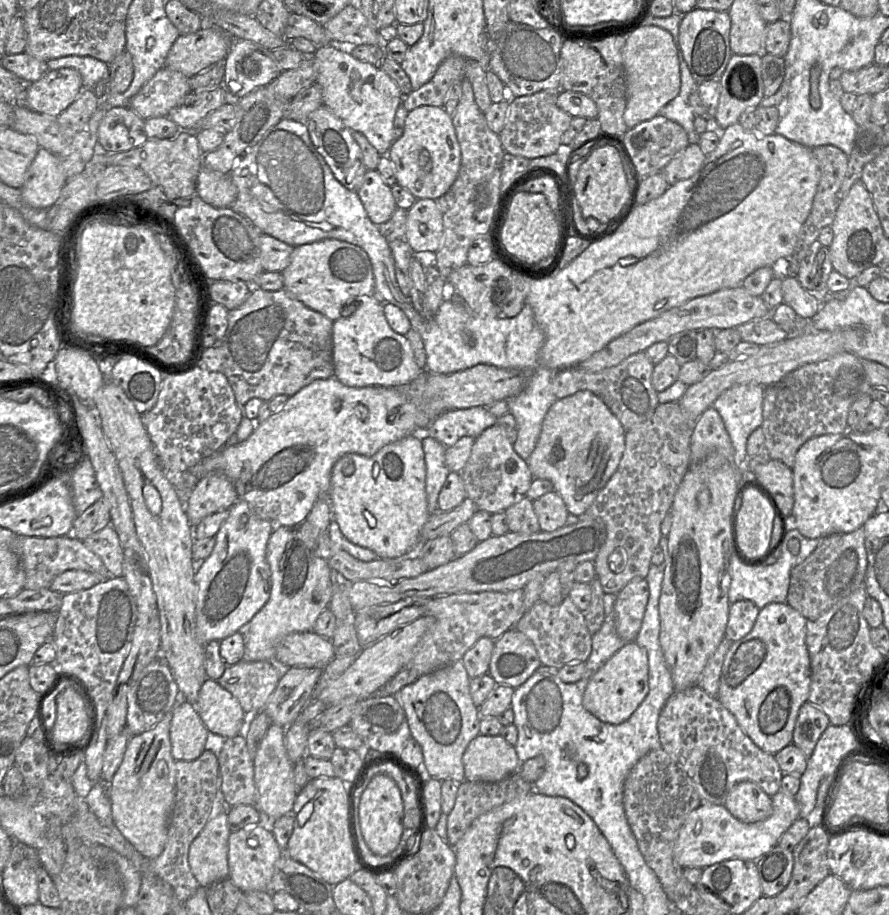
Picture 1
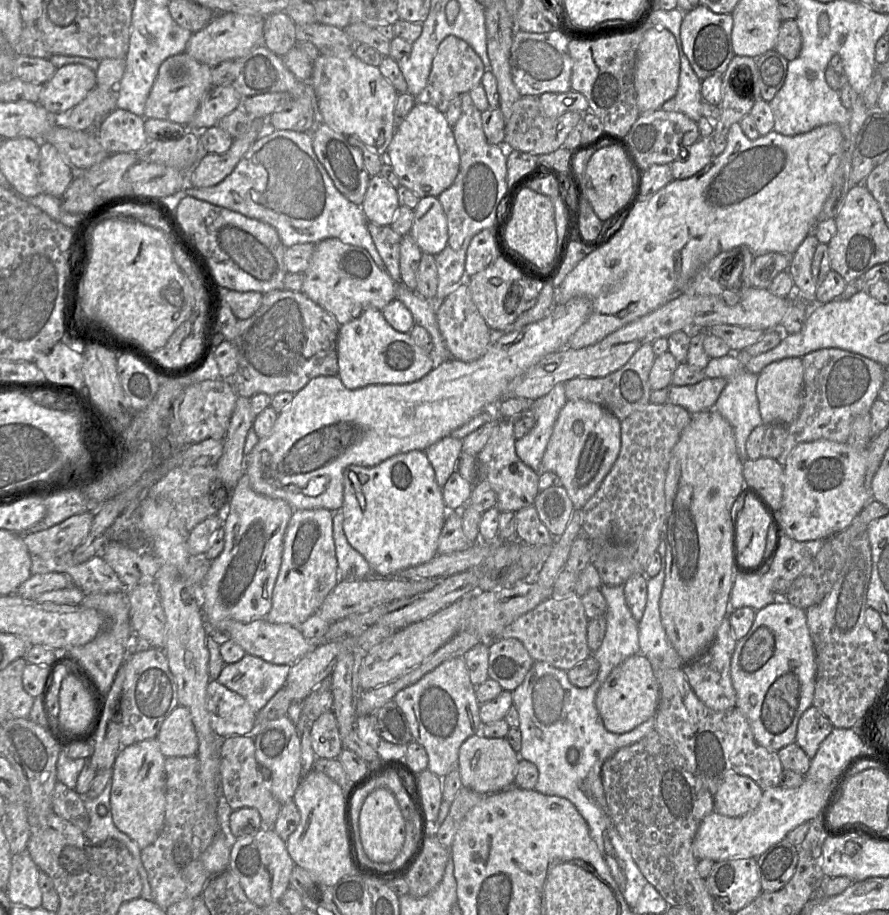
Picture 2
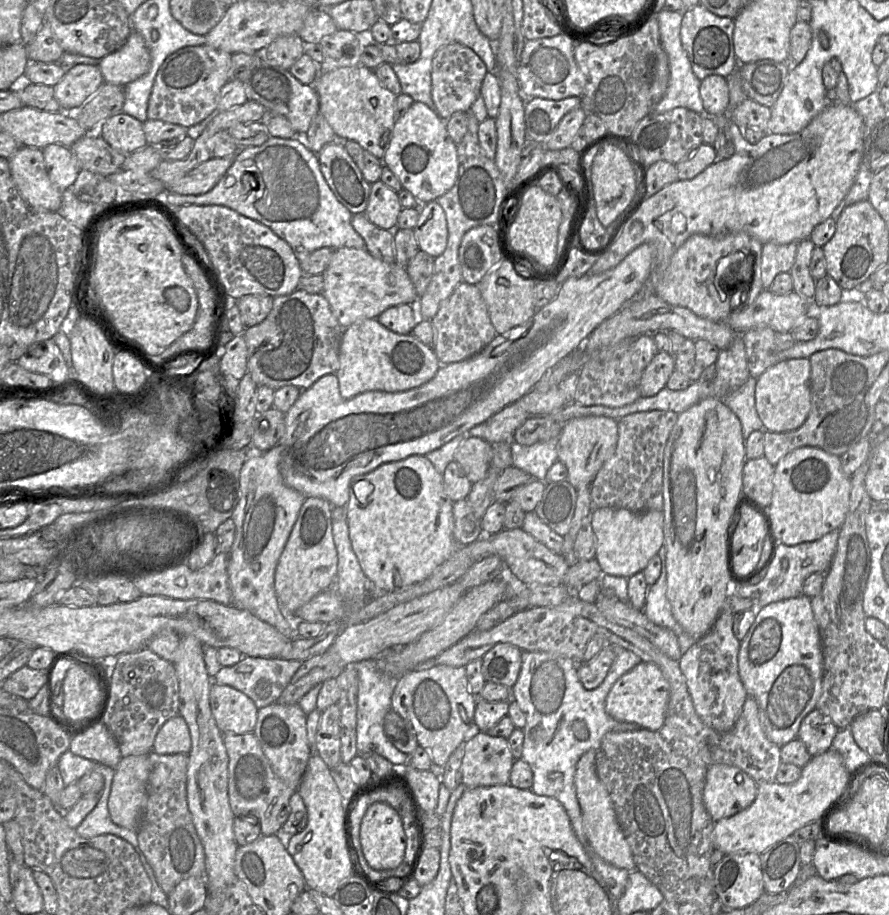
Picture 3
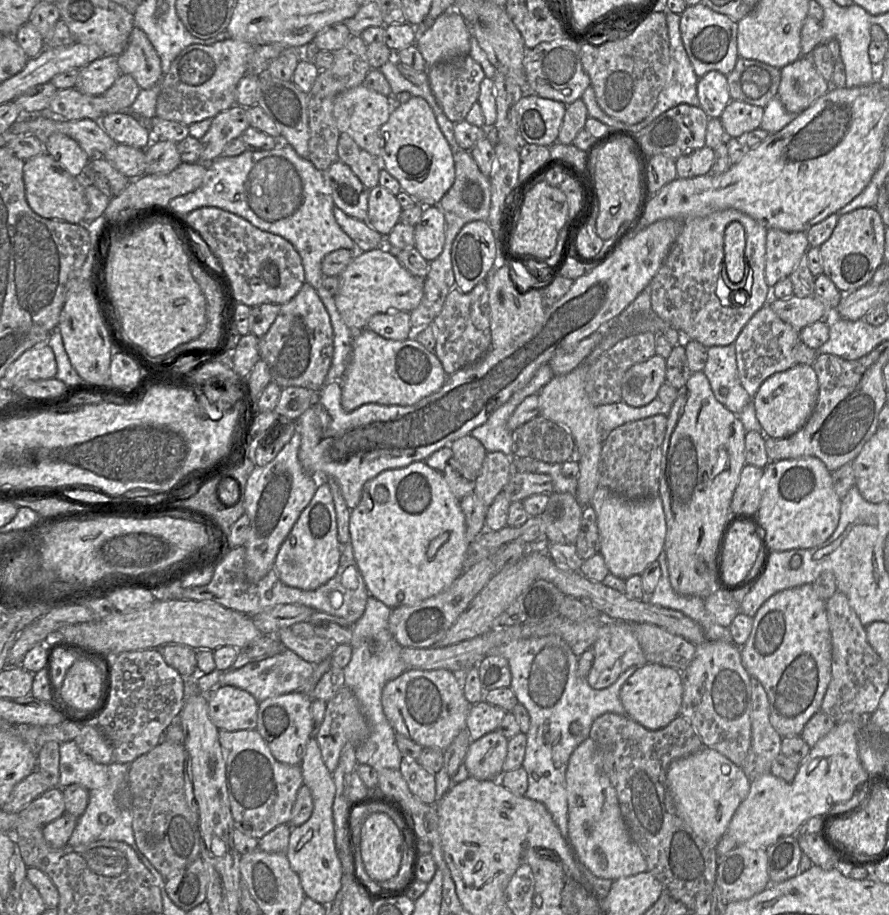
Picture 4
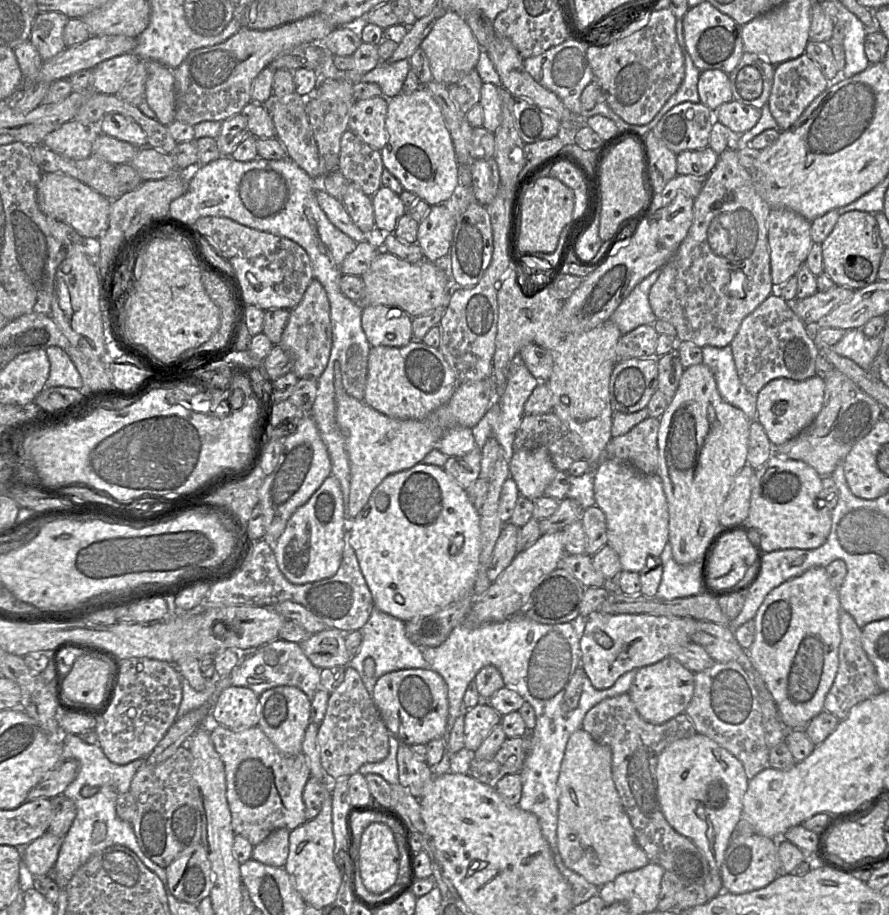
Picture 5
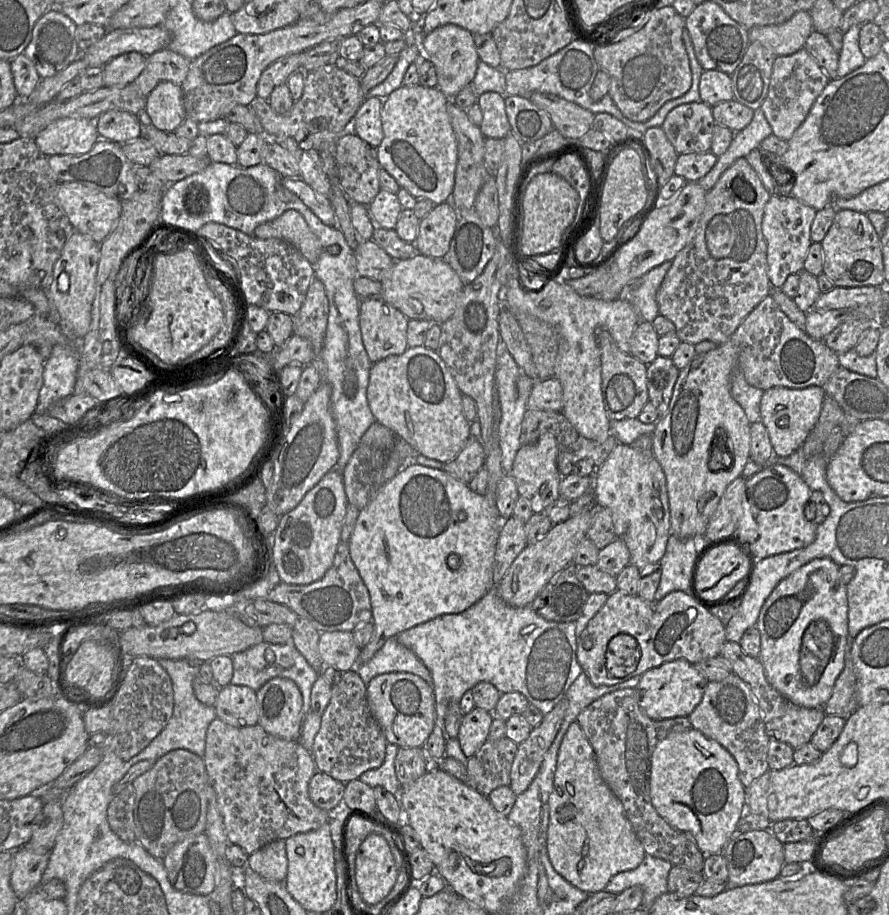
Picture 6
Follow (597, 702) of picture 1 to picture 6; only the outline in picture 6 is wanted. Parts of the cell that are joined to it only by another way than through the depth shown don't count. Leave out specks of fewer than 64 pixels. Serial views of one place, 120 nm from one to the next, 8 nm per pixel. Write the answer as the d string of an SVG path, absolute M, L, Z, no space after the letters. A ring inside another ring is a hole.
M685 659L666 662L641 675L636 687L639 693L639 705L653 720L688 717L701 702L708 682L696 666Z

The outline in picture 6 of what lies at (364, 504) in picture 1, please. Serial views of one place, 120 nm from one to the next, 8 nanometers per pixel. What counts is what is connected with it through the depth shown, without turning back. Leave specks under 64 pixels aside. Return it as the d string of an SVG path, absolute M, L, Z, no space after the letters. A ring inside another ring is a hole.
M408 462L390 481L384 484L368 505L360 510L352 535L348 541L351 559L369 592L372 607L371 621L374 625L372 638L360 651L358 663L363 664L369 661L390 637L395 637L405 630L443 614L461 613L478 602L489 590L495 587L493 581L493 564L501 529L501 521L495 502L490 502L484 495L473 492L466 483L441 469L434 469L415 462Z

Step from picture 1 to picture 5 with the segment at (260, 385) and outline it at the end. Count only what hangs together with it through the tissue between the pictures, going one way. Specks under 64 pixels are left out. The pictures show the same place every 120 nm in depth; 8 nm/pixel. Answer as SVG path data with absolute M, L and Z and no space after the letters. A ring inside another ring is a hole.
M313 278L300 303L290 310L290 316L279 345L293 358L292 372L299 378L318 380L325 370L332 346L330 304L322 284Z

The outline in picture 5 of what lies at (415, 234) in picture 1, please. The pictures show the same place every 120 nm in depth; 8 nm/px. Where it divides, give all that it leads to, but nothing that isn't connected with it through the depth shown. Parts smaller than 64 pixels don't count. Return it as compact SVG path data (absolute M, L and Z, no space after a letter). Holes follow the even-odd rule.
M445 204L430 206L417 232L417 243L425 259L435 262L449 253L456 223L457 218Z

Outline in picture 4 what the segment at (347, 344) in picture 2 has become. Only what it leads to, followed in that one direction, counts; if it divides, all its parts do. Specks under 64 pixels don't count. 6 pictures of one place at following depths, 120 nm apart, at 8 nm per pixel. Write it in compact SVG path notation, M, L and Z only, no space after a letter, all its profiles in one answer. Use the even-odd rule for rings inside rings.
M368 328L355 332L352 352L341 378L341 405L351 412L361 405L411 406L437 392L445 383L447 375L435 355L414 337L390 340Z

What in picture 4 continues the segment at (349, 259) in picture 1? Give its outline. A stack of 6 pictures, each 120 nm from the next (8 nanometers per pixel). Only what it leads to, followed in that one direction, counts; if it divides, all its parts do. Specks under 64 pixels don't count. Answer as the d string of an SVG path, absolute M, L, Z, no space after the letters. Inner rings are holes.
M378 247L359 253L339 274L339 289L335 295L336 307L345 322L354 332L366 328L369 319L390 308L411 312L420 304L424 294L424 278L411 274L398 260L396 253L385 247Z

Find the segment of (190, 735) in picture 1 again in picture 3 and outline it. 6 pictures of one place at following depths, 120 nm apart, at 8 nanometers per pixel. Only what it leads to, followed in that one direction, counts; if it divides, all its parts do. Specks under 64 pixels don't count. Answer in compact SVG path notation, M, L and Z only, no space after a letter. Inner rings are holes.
M181 715L167 720L159 729L153 751L157 754L188 754L191 750L191 736L188 725Z

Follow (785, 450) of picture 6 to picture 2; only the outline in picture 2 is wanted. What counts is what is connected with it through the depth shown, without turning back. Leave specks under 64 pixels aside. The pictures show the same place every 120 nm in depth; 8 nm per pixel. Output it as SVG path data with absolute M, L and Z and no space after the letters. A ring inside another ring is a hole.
M786 358L766 366L759 374L756 394L762 425L790 424L800 413L803 389L802 358Z

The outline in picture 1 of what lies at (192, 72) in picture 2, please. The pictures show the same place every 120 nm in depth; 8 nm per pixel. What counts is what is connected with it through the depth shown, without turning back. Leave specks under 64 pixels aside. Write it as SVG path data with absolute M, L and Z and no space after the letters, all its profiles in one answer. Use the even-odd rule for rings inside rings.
M164 66L132 97L129 108L143 120L167 117L171 110L192 92L189 79L182 73Z

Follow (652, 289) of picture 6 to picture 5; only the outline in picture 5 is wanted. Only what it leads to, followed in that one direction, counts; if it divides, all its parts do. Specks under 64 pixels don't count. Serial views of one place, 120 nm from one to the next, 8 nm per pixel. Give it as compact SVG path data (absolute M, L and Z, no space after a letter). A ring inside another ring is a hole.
M656 269L637 284L611 315L610 321L622 335L641 325L653 325L656 322L657 317L649 303L649 293L660 273L661 269Z

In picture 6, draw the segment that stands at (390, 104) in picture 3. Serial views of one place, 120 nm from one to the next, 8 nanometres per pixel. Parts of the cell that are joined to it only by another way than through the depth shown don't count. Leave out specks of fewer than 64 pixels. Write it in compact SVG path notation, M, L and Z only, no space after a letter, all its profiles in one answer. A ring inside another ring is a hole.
M367 96L361 104L351 124L350 130L371 146L377 148L383 140L381 109L383 100Z

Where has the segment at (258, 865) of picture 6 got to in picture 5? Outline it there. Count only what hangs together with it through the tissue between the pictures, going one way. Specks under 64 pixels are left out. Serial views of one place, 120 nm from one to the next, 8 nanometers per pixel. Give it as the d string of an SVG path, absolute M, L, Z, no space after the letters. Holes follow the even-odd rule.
M280 828L253 847L251 859L273 867L284 867L289 854L290 830Z

